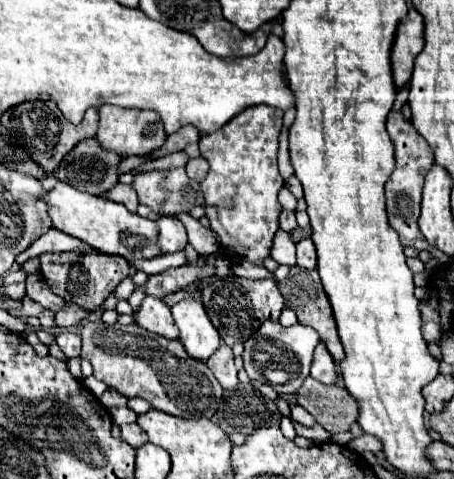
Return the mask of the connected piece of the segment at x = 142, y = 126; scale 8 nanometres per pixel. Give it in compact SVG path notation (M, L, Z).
M103 104L99 108L99 116L101 116L101 120L99 120L99 130L97 130L97 140L101 142L103 148L115 150L125 156L149 154L151 150L159 148L167 138L165 130L163 130L163 122L161 122L159 114L153 110L125 110L119 106Z

